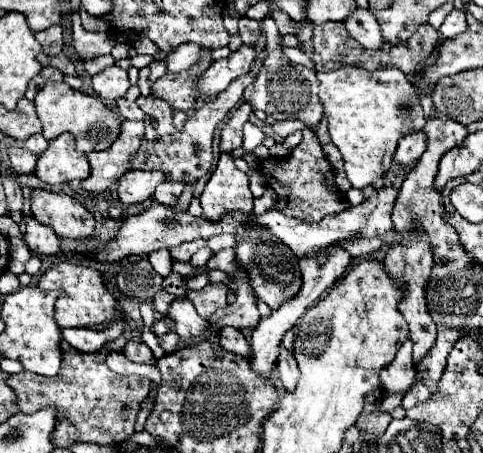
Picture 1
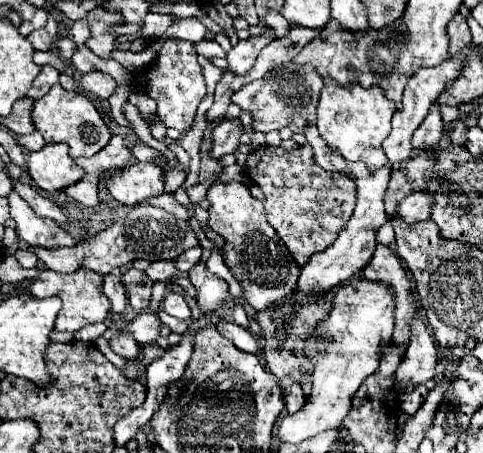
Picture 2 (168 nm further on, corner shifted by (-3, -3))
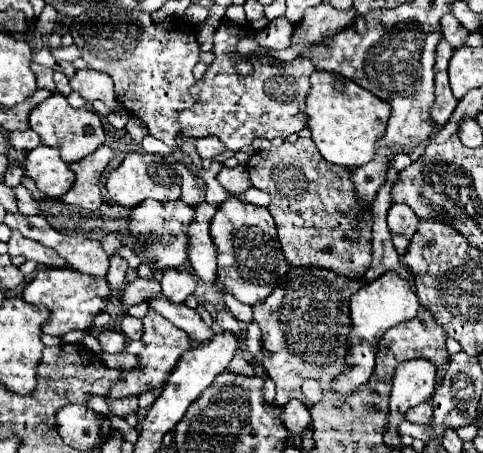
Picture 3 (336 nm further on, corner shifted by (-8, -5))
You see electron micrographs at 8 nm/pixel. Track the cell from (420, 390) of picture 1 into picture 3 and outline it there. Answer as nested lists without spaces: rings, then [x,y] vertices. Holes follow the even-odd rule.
[[[422,402],[416,408],[410,408],[406,412],[406,420],[418,422],[418,424],[430,424],[432,422],[432,406],[428,402]]]

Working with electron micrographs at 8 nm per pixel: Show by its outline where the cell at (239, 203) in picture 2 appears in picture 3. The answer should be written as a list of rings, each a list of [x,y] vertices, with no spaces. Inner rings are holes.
[[[228,196],[212,218],[210,236],[218,246],[218,282],[244,304],[254,306],[258,300],[268,298],[272,288],[288,274],[290,264],[280,248],[274,218],[262,206],[246,204],[238,196]]]

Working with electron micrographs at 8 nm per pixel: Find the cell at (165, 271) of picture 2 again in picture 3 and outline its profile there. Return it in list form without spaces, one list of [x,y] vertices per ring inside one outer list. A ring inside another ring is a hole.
[[[136,278],[134,282],[130,282],[124,292],[122,292],[122,304],[124,306],[132,306],[138,302],[144,302],[148,296],[158,296],[162,294],[162,288],[158,284],[158,280],[154,278]]]

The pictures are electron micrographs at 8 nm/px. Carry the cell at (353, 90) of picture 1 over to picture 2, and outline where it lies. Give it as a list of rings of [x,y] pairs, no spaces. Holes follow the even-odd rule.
[[[323,80],[319,104],[317,104],[317,128],[327,146],[345,160],[365,162],[369,170],[379,170],[387,164],[387,156],[383,154],[381,142],[391,132],[391,116],[395,112],[395,104],[391,104],[383,90],[379,88],[361,88],[359,84],[341,86],[331,80]]]

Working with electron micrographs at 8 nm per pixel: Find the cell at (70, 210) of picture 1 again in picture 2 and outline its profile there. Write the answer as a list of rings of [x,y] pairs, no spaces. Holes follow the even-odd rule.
[[[15,182],[13,190],[33,208],[33,212],[37,216],[45,216],[45,218],[55,220],[57,224],[63,224],[63,212],[59,210],[59,206],[55,206],[55,202],[43,198],[35,188],[31,188],[29,184],[23,184],[23,182]]]

